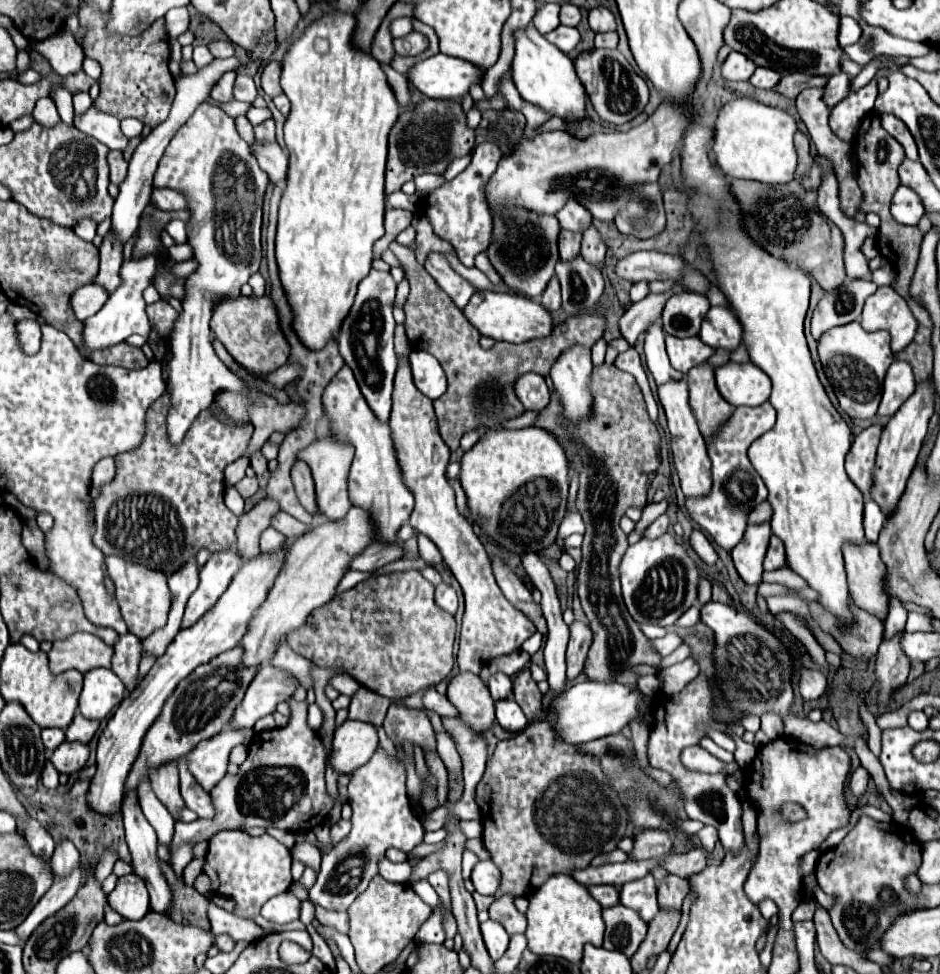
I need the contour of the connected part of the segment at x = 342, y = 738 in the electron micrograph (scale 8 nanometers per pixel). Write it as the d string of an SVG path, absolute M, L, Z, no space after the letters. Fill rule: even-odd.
M347 719L335 731L331 761L335 771L353 773L359 765L365 765L371 759L371 753L379 747L377 729L371 723Z

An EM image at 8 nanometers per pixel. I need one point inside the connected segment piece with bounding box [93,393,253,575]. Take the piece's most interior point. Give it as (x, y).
(188, 513)

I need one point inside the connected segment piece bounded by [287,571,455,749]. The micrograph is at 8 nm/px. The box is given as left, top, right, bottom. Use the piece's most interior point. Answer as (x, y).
(387, 632)

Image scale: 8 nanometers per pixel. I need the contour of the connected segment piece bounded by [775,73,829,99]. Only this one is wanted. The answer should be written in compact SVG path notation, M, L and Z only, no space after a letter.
M791 73L779 81L775 91L779 91L781 95L785 95L789 99L795 99L801 93L801 89L825 87L827 81L829 81L829 77L807 77L805 73Z

